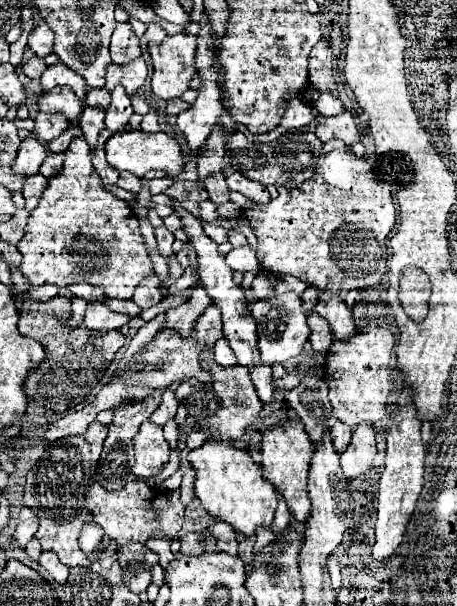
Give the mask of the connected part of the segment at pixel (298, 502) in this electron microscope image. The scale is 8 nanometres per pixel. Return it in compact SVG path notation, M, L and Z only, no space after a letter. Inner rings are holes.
M284 421L278 425L272 425L264 437L262 437L262 471L264 479L268 479L286 499L286 505L296 521L306 521L310 517L310 499L308 499L308 467L310 457L314 451L314 445L304 431L304 425L300 421Z

